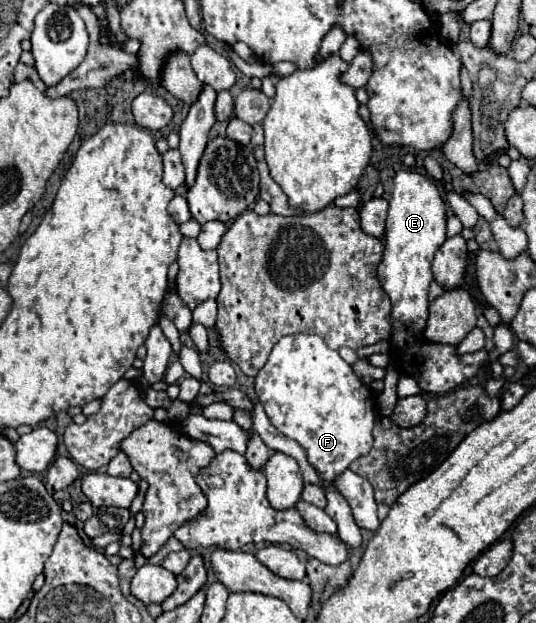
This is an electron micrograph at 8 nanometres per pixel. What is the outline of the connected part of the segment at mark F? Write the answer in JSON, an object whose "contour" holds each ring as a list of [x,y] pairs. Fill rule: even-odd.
{"contour":[[[295,333],[283,337],[273,351],[269,353],[267,363],[261,367],[261,371],[255,377],[255,393],[269,417],[269,421],[289,439],[295,439],[305,451],[309,463],[317,469],[325,483],[325,493],[327,493],[327,515],[337,523],[337,535],[353,549],[359,549],[363,545],[363,537],[359,527],[353,521],[353,515],[349,511],[349,505],[341,497],[341,493],[331,487],[333,479],[341,475],[357,457],[363,457],[371,451],[373,447],[373,435],[371,429],[375,425],[375,397],[373,393],[359,381],[355,375],[353,367],[345,363],[335,349],[329,349],[325,341],[315,335],[315,333]]]}

